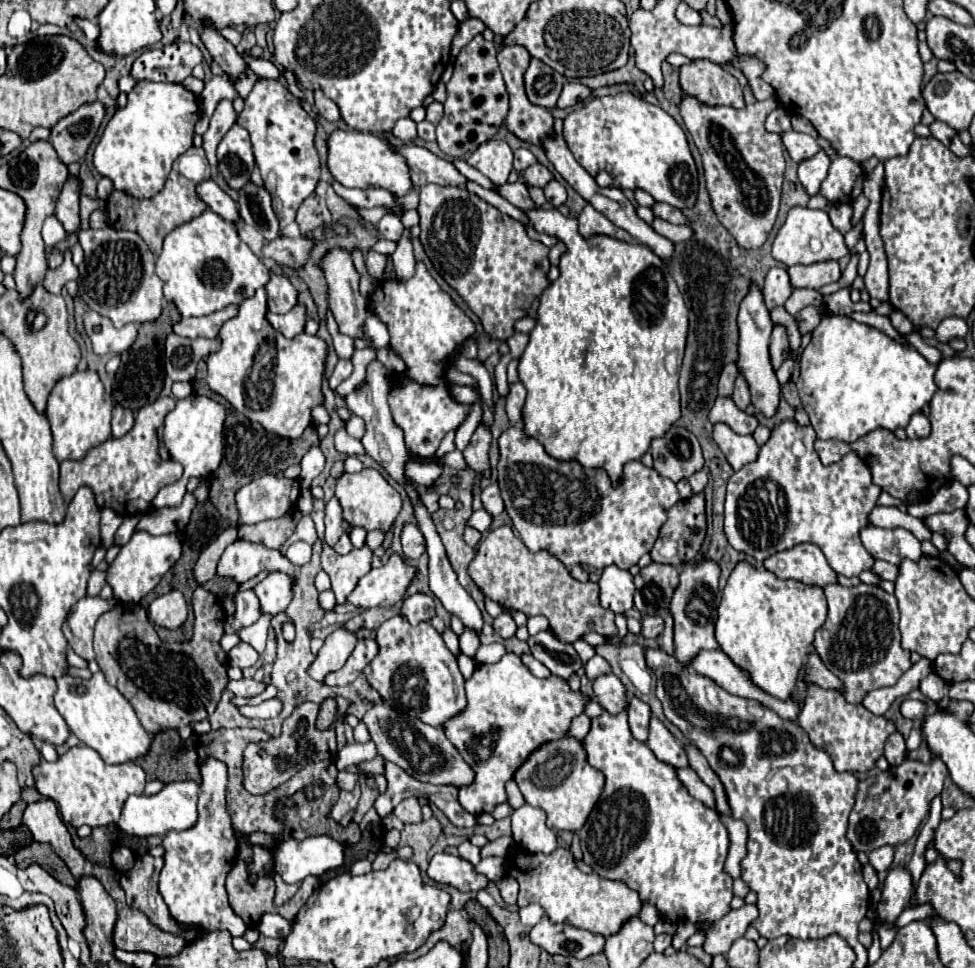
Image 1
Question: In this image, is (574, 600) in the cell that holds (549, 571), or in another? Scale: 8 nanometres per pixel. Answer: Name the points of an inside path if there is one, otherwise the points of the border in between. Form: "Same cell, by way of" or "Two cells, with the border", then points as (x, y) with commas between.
Same cell, by way of (559, 590)

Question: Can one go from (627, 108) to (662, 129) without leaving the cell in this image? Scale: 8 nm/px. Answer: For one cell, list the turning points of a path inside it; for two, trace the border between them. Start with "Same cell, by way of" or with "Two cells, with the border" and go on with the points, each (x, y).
Same cell, by way of (645, 119)

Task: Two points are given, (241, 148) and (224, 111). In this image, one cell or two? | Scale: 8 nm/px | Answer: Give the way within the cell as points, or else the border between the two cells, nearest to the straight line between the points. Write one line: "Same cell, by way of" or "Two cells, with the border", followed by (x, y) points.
Two cells, with the border (216, 170), (218, 165), (218, 144), (224, 137), (224, 134), (237, 123)

